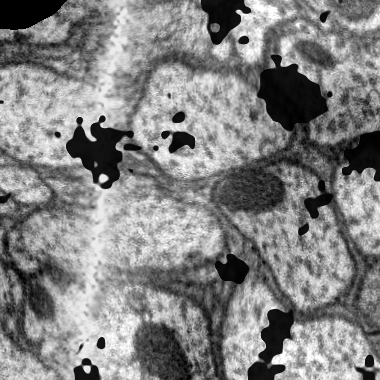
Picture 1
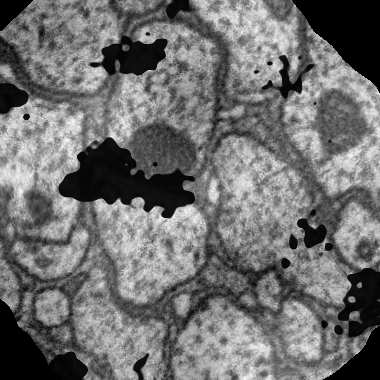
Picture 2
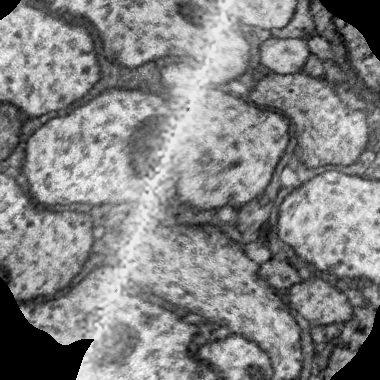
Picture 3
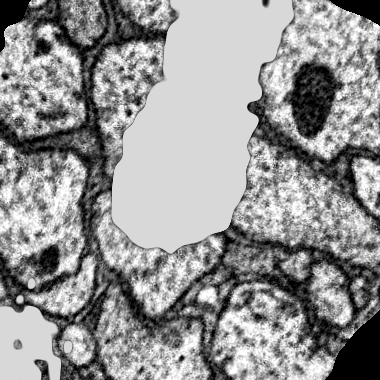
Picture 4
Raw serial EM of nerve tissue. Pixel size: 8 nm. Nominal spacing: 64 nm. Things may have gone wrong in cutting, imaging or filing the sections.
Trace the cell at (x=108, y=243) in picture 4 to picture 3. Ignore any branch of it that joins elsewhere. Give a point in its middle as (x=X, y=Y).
(x=235, y=142)

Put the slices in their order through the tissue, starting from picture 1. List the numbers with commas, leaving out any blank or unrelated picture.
1, 3, 2, 4

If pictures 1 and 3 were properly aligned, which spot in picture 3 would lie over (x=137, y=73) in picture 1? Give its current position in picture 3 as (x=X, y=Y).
(x=296, y=141)

